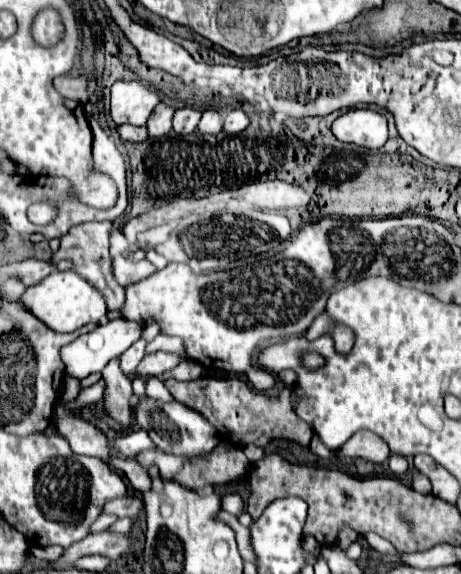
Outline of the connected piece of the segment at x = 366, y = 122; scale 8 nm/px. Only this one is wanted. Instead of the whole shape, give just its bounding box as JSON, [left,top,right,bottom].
[332,108,388,150]

